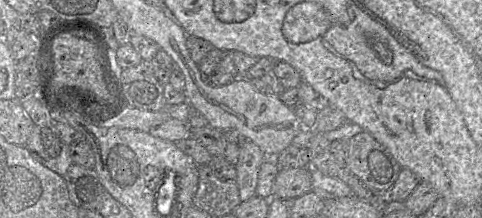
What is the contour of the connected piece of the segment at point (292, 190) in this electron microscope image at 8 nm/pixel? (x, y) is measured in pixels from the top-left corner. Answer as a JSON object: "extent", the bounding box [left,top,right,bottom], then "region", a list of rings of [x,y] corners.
{"extent":[273,168,312,201],"region":[[[280,168],[273,184],[273,196],[292,201],[312,191],[310,168]]]}

